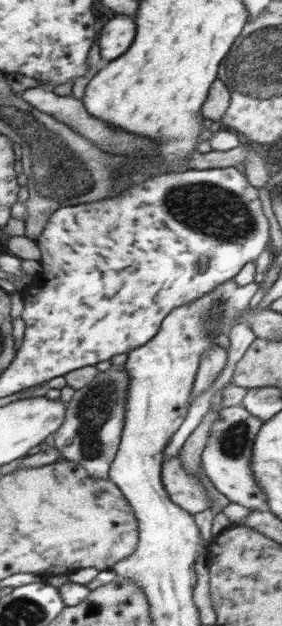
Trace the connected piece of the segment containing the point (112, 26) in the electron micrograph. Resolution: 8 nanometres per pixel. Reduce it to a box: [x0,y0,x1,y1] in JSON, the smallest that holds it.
[99,16,135,60]

